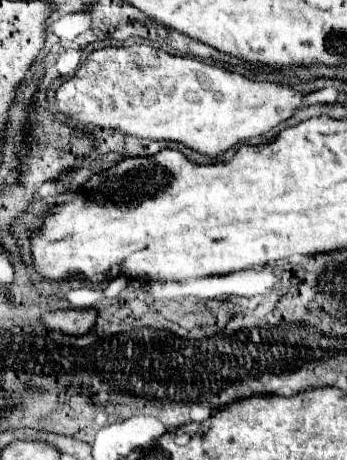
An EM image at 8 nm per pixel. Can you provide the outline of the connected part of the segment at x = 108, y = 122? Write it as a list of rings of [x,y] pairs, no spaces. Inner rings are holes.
[[[149,45],[95,49],[81,63],[79,71],[55,91],[55,111],[87,127],[113,129],[149,141],[175,141],[197,153],[217,157],[237,143],[261,137],[289,119],[301,107],[303,95],[275,83],[253,81],[243,75],[207,65],[199,59],[177,57]]]

